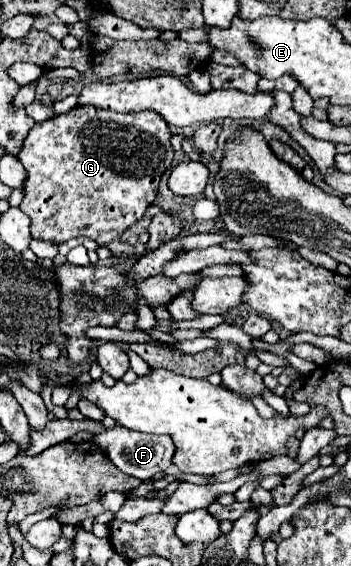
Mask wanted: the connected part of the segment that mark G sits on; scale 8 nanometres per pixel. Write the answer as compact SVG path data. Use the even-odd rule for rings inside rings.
M77 105L65 115L35 123L25 139L21 153L17 155L27 171L23 187L25 197L19 209L31 217L31 235L35 239L51 241L57 245L85 235L99 245L109 245L125 229L143 219L147 207L155 201L161 175L173 163L173 147L169 139L169 125L165 119L161 119L161 115L155 115L153 111L115 113Z

